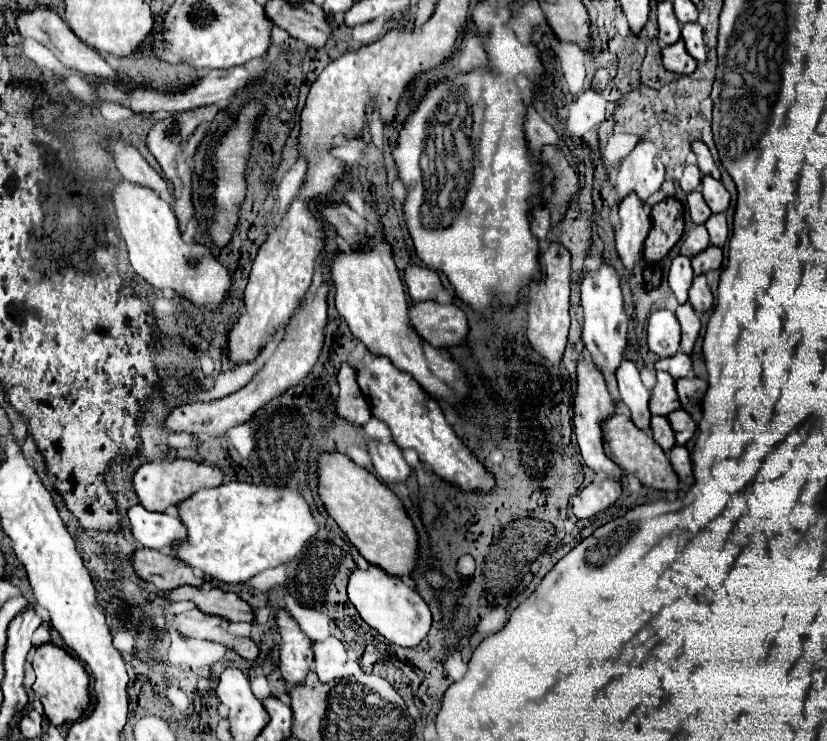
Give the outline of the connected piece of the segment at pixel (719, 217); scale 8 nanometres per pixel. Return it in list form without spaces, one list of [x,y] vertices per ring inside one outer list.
[[[713,214],[707,222],[705,222],[709,236],[711,236],[711,244],[713,246],[723,246],[727,242],[729,230],[727,230],[727,222],[725,222],[725,214]]]

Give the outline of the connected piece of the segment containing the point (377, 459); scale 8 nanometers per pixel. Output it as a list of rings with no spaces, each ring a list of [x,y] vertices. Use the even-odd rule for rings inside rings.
[[[373,440],[369,444],[369,454],[377,474],[385,482],[405,482],[411,476],[411,468],[395,444],[381,444]]]

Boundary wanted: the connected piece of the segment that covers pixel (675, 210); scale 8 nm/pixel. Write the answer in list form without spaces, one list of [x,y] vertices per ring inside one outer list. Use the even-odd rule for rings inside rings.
[[[667,198],[667,200],[661,200],[659,204],[655,204],[651,208],[651,232],[645,240],[645,258],[647,260],[661,260],[663,256],[667,256],[667,252],[677,244],[677,240],[681,238],[683,234],[683,204],[675,198]]]

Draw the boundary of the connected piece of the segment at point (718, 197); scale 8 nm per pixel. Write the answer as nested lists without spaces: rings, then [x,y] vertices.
[[[705,176],[703,178],[703,184],[701,184],[701,192],[705,196],[705,202],[709,204],[709,208],[713,212],[725,212],[731,204],[731,194],[725,190],[725,186],[715,180],[715,178],[709,178]]]

